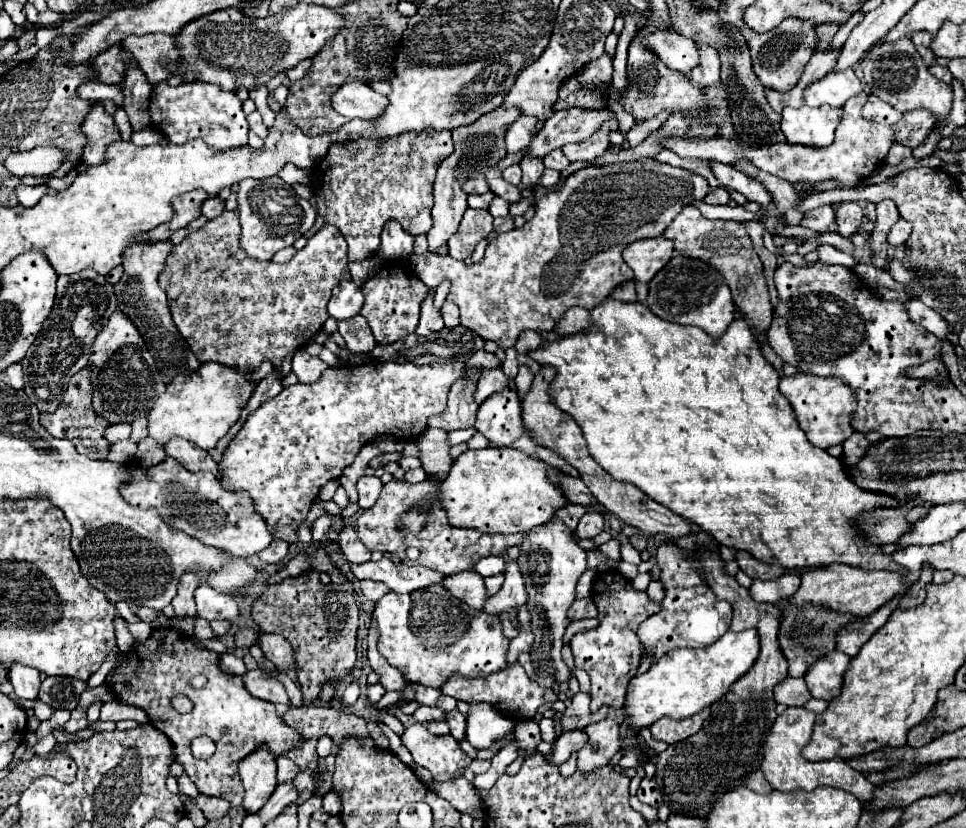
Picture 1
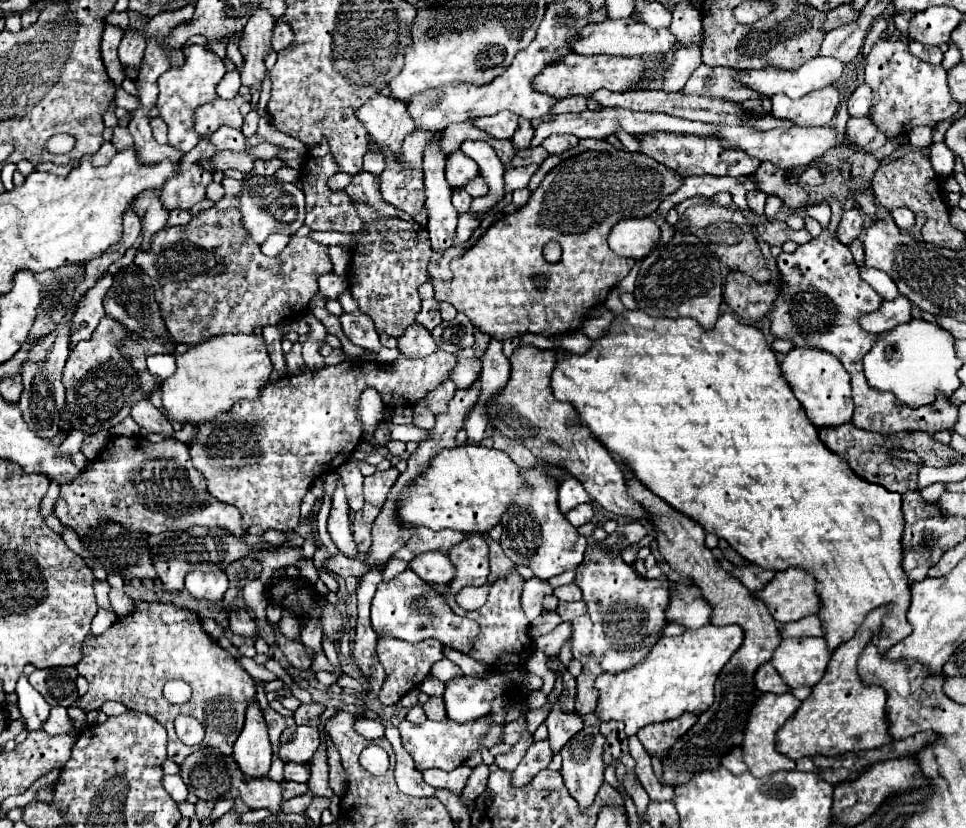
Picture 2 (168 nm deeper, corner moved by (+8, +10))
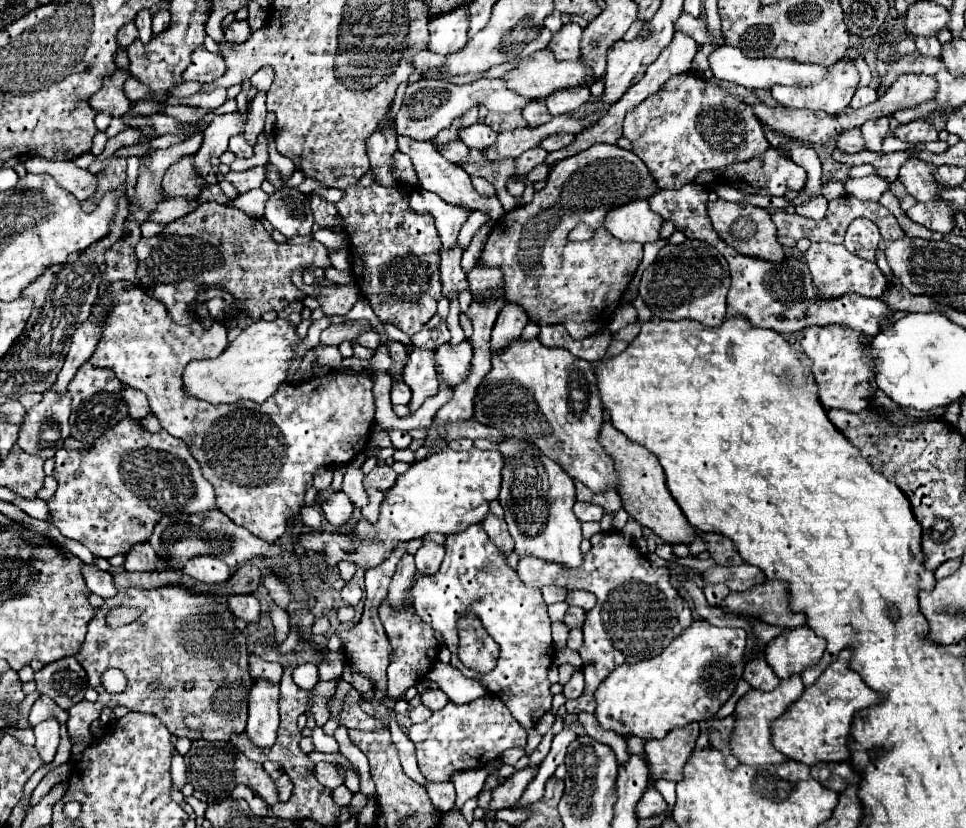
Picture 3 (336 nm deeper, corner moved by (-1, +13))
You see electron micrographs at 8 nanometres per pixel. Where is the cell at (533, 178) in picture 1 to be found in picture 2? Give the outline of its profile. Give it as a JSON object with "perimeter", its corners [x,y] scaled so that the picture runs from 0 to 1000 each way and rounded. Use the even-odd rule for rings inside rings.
{"perimeter":[[[537,145],[537,155],[535,155],[533,164],[529,167],[531,176],[533,176],[535,181],[548,179],[550,167],[552,167],[552,155],[550,155],[550,147],[548,147],[548,145]]]}

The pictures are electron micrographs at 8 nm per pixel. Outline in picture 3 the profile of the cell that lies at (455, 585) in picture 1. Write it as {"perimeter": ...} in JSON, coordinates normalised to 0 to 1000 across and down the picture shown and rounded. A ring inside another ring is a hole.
{"perimeter":[[[449,653],[439,656],[433,663],[433,668],[429,670],[431,673],[431,687],[433,687],[433,692],[437,692],[437,694],[449,694],[455,687],[455,682],[458,682],[460,668],[462,668],[460,658],[453,658]]]}

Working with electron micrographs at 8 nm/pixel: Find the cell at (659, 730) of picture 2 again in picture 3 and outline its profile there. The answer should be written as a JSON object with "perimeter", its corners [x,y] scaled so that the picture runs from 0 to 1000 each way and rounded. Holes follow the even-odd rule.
{"perimeter":[[[714,873],[706,880],[696,880],[687,893],[667,895],[669,914],[673,921],[673,934],[681,941],[692,941],[702,946],[706,941],[706,929],[714,917],[716,905],[723,893],[723,873]]]}

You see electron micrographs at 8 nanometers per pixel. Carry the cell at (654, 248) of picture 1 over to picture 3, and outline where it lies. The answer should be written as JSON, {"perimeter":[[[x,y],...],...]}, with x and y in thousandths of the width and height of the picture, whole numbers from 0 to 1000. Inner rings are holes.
{"perimeter":[[[656,243],[629,257],[627,277],[642,291],[658,291],[667,296],[683,289],[685,269],[685,262],[673,252],[671,243]]]}

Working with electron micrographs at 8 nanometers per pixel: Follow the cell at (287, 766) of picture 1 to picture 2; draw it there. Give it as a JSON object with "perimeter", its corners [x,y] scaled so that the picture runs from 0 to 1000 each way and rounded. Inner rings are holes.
{"perimeter":[[[307,877],[307,891],[303,896],[297,896],[295,901],[289,903],[289,913],[291,915],[299,915],[301,920],[318,920],[324,908],[328,906],[330,901],[330,882],[326,877]]]}

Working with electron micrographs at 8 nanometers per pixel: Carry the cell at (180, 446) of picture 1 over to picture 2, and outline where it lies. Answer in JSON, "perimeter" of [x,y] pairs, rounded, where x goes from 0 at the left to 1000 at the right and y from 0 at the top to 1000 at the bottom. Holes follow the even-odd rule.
{"perimeter":[[[152,481],[146,483],[146,486],[140,486],[136,490],[136,505],[146,514],[150,517],[152,522],[165,522],[169,524],[171,529],[177,529],[181,524],[179,514],[175,512],[175,507],[171,505],[171,500],[167,495],[163,495]]]}

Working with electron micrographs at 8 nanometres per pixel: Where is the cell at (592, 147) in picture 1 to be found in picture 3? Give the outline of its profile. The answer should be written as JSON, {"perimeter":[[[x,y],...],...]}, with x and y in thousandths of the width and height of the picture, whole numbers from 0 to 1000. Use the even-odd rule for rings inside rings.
{"perimeter":[[[580,161],[580,163],[567,165],[565,170],[561,170],[561,178],[563,178],[565,182],[576,182],[576,180],[586,178],[590,170],[594,170],[594,163],[590,163],[590,161]]]}

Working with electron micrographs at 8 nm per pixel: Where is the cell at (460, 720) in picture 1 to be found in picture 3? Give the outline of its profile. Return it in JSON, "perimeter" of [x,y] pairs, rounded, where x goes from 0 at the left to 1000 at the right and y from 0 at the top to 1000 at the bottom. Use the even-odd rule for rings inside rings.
{"perimeter":[[[443,832],[441,837],[437,837],[437,849],[447,859],[455,859],[462,854],[462,849],[466,849],[466,844],[455,832]]]}

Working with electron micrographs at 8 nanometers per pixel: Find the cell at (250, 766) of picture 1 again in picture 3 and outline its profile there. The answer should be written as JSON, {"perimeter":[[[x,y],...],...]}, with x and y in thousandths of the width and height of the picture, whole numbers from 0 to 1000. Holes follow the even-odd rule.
{"perimeter":[[[265,822],[257,842],[255,888],[269,905],[280,905],[288,883],[288,827]]]}

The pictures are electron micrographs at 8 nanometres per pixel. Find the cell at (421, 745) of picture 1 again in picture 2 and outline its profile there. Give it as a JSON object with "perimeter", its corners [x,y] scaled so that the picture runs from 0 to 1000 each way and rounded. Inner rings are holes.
{"perimeter":[[[500,865],[498,870],[490,870],[486,874],[473,874],[469,870],[459,870],[459,872],[448,872],[440,870],[438,874],[425,874],[417,870],[413,877],[415,896],[417,903],[428,913],[430,928],[432,930],[442,930],[442,928],[457,928],[457,930],[471,930],[473,925],[481,923],[488,908],[496,906],[496,899],[502,903],[508,903],[517,896],[521,896],[521,877],[519,874],[508,874],[506,865]]]}

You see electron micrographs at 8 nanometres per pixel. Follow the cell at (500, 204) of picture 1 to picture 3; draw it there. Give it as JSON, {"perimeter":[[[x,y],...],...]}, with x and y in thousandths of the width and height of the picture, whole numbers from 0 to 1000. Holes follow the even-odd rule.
{"perimeter":[[[489,214],[489,223],[497,236],[511,236],[511,223],[501,214]]]}

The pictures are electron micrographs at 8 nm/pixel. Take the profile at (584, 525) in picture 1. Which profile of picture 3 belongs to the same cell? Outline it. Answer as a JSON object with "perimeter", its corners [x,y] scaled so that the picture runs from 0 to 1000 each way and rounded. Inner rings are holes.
{"perimeter":[[[596,605],[594,607],[594,620],[600,629],[621,629],[623,622],[625,622],[625,615],[619,612],[619,610],[613,610],[613,607]]]}

